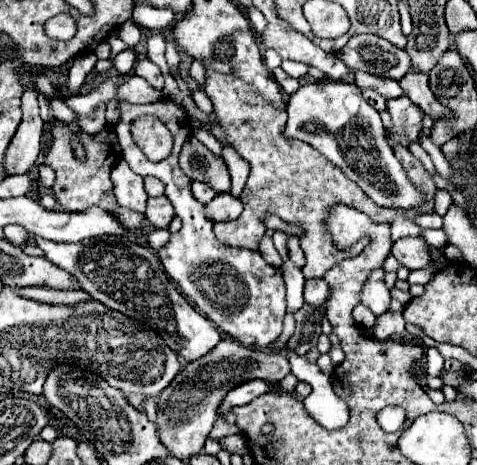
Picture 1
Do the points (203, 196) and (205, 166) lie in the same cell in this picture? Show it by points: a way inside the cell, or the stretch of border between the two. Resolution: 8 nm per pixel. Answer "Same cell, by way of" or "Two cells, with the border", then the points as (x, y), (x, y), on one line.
Two cells, with the border (193, 181), (205, 182), (210, 188), (213, 188), (217, 193)

